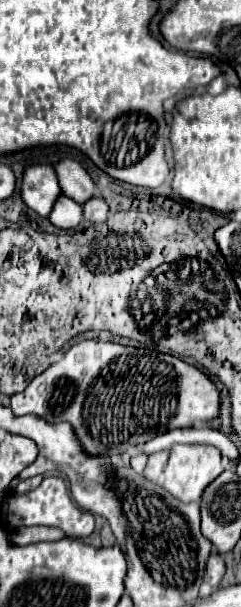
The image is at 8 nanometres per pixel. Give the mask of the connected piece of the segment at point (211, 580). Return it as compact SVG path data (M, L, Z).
M213 547L211 557L209 557L209 561L207 561L207 567L205 567L205 581L207 581L209 585L213 585L213 587L219 587L223 575L225 575L223 557L221 557L221 555L215 551L215 547Z

